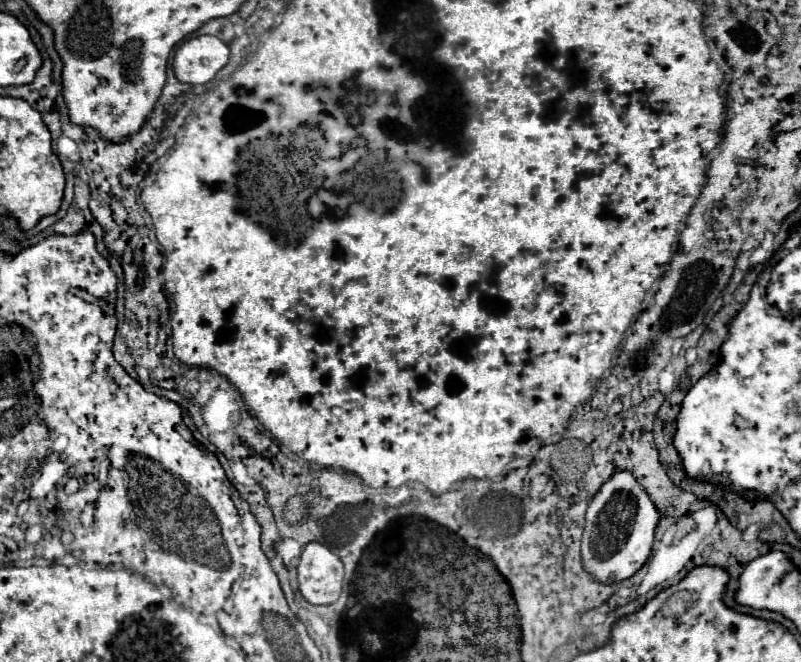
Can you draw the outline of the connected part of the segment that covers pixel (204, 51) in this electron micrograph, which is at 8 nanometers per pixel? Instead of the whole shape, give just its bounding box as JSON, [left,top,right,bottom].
[173,36,229,84]

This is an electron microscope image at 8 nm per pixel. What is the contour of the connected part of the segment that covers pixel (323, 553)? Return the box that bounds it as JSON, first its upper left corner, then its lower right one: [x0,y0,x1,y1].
[299,542,343,604]

